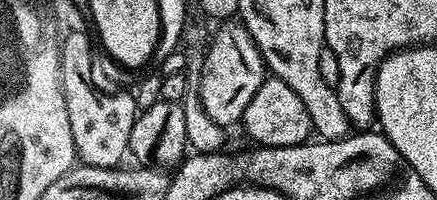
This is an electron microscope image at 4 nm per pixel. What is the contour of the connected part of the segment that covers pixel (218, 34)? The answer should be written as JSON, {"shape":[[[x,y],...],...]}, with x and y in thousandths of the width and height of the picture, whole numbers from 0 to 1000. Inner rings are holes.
{"shape":[[[526,100],[501,130],[508,135],[492,160],[481,210],[481,255],[471,270],[471,315],[462,330],[462,375],[453,390],[449,445],[458,520],[467,520],[467,560],[494,600],[494,620],[533,640],[551,615],[558,540],[568,540],[595,420],[609,405],[613,355],[597,250],[551,105]]]}

